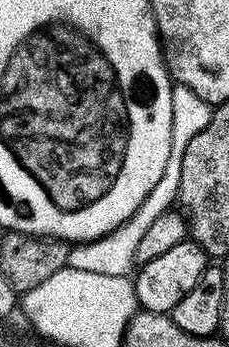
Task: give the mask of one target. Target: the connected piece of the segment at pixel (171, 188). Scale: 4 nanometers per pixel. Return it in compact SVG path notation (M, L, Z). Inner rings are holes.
M177 84L171 94L171 158L167 158L167 166L163 170L163 178L155 182L155 186L143 198L139 210L127 218L115 230L108 232L106 236L100 236L97 240L78 243L69 249L68 267L75 270L87 270L90 274L111 274L112 276L126 275L133 263L135 246L139 246L143 233L176 203L177 191L179 190L179 170L183 166L183 150L187 150L187 142L211 122L213 108L195 90L187 90L187 86ZM173 203L173 204L172 204Z

